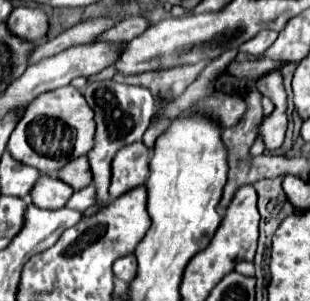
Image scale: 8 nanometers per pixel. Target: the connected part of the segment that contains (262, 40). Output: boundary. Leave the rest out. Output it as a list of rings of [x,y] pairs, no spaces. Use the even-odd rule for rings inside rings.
[[[265,29],[265,31],[257,33],[253,39],[249,39],[247,43],[243,43],[243,45],[239,47],[239,51],[249,53],[249,55],[261,55],[261,53],[265,53],[265,51],[273,45],[275,39],[277,39],[277,31]]]

